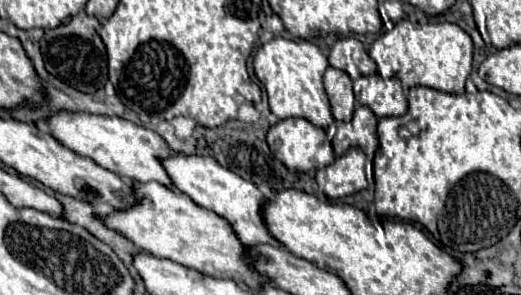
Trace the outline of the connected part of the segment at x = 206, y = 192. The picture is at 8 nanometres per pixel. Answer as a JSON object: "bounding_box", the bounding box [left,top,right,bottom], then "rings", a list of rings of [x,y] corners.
{"bounding_box":[160,153,278,245],"rings":[[[172,153],[166,159],[160,159],[162,167],[166,169],[172,185],[188,195],[196,205],[214,211],[222,219],[226,219],[236,233],[236,237],[244,245],[256,245],[256,243],[270,243],[278,245],[270,233],[266,233],[266,225],[262,225],[262,217],[258,217],[258,205],[262,205],[262,193],[256,189],[254,183],[244,181],[234,171],[222,167],[214,157],[202,157],[202,155],[182,155]]]}

